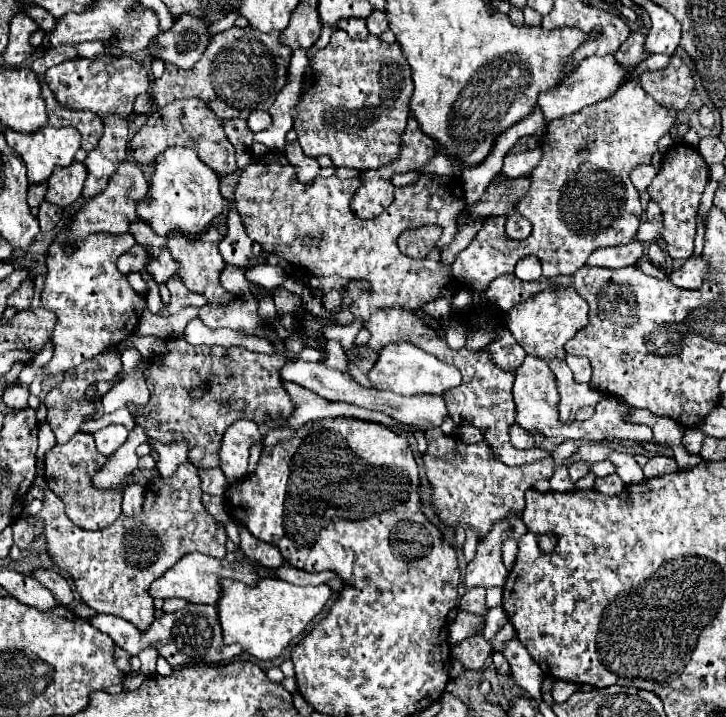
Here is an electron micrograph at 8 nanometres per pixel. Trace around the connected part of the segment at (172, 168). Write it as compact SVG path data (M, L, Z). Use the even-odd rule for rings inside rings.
M170 147L154 161L154 175L144 201L138 201L138 219L144 221L156 235L164 237L170 231L198 235L216 215L222 213L220 177L198 159L190 147Z

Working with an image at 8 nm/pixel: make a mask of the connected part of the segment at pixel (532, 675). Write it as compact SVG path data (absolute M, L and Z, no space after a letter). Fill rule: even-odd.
M512 639L506 643L502 655L506 657L506 661L510 663L510 671L512 671L512 679L514 683L526 691L526 695L530 695L534 701L542 701L542 679L544 673L542 669L532 661L530 653L524 649L524 645L518 639Z

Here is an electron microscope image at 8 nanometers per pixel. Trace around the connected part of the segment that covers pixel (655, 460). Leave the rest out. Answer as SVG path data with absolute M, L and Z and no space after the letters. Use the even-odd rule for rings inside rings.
M656 455L656 457L652 457L652 459L642 467L642 471L644 471L644 477L650 479L650 477L660 477L660 475L664 475L664 473L674 473L674 471L678 471L678 465L676 465L676 461L674 461L672 457Z

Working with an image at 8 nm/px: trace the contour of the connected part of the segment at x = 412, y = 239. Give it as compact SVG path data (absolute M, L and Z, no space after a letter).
M438 225L410 229L410 231L402 233L402 237L398 239L398 247L402 253L406 253L406 257L422 259L436 247L440 235L442 235L442 227L438 227Z

